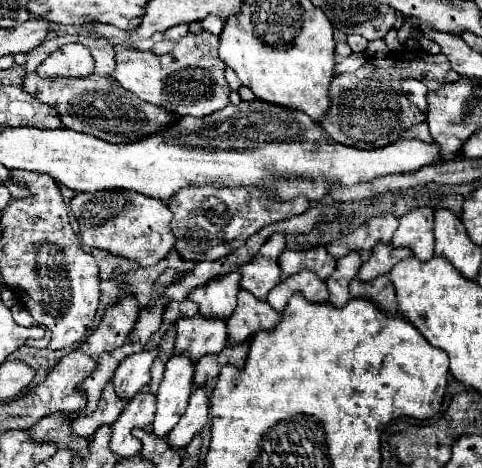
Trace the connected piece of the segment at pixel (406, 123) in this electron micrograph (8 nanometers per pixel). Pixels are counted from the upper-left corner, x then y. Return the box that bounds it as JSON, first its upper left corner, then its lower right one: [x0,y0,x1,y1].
[322,49,458,149]

